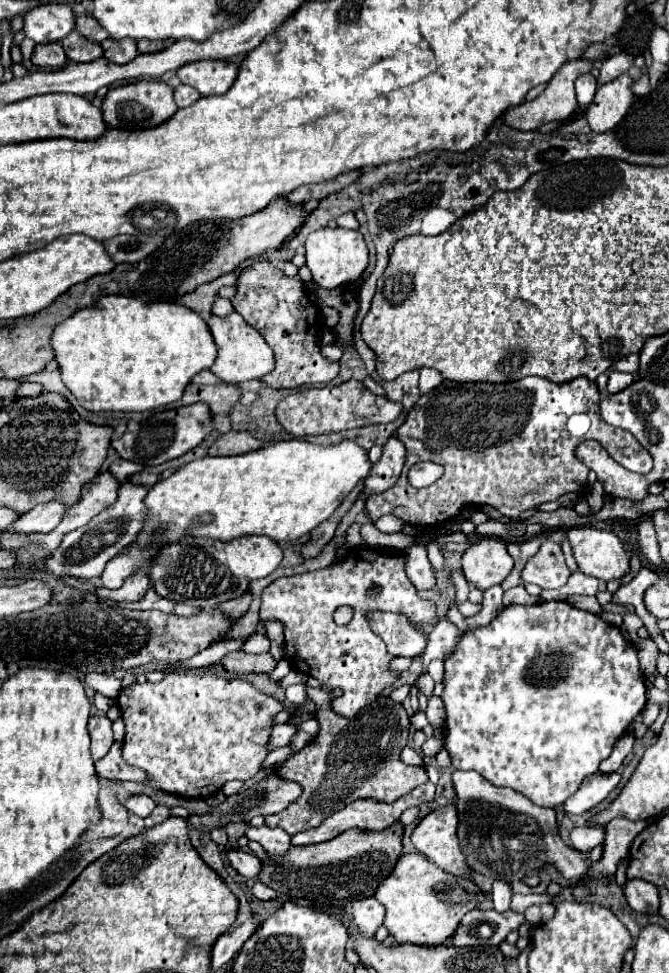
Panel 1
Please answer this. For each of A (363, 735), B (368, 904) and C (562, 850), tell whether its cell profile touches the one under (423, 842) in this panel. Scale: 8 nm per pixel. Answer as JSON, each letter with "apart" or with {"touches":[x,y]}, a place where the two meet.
{"A":"apart","B":"apart","C":{"touches":[458,839]}}

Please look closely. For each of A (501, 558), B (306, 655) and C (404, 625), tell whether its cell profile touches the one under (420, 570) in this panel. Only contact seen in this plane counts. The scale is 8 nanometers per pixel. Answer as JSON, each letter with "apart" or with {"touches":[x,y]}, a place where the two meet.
{"A":"apart","B":{"touches":[406,573]},"C":"apart"}

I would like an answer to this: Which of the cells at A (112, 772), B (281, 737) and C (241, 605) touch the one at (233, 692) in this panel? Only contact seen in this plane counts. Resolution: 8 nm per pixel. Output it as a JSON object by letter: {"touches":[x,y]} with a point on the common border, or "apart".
{"A":{"touches":[133,765]},"B":{"touches":[270,737]},"C":"apart"}

